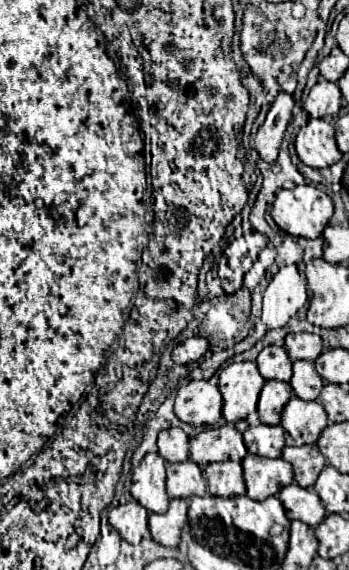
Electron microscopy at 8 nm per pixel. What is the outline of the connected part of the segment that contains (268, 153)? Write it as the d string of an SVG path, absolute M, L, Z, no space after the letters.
M279 93L265 117L265 123L259 127L255 135L255 149L263 161L273 163L277 159L283 133L291 119L291 111L293 111L293 97L289 93Z

